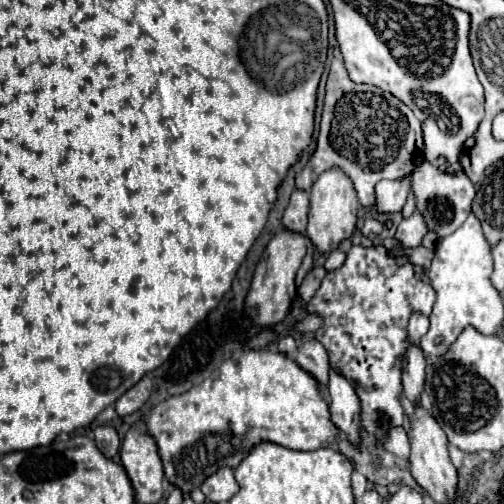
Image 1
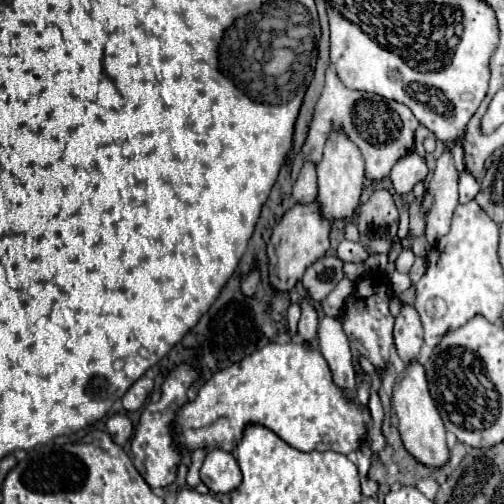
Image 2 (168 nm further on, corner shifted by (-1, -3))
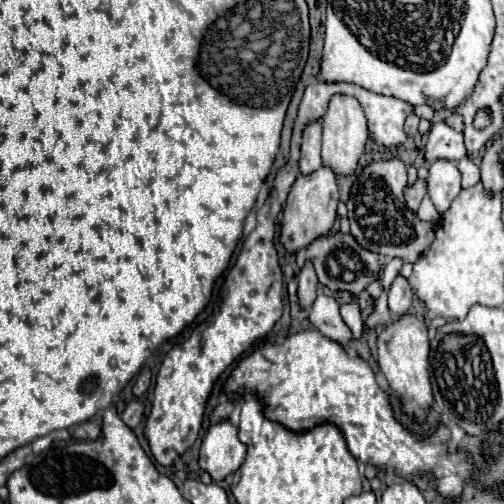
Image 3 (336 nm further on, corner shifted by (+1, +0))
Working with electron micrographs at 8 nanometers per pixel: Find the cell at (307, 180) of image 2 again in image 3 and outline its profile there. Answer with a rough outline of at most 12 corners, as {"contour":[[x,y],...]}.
{"contour":[[320,122],[304,128],[300,174],[322,166]]}

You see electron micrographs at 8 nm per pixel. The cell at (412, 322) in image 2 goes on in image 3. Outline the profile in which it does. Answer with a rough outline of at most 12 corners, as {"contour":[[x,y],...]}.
{"contour":[[398,276],[388,294],[394,320],[414,306],[408,280]]}

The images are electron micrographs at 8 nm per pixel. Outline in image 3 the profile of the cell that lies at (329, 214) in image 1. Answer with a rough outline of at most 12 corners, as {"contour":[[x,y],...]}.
{"contour":[[336,94],[322,120],[322,164],[354,174],[368,140],[362,106]]}

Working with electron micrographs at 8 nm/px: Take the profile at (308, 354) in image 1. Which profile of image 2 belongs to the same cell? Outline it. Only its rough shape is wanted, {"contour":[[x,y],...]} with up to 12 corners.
{"contour":[[302,301],[298,337],[306,343],[316,341],[318,311]]}

